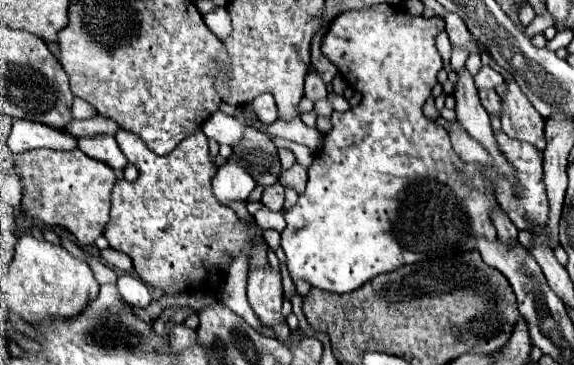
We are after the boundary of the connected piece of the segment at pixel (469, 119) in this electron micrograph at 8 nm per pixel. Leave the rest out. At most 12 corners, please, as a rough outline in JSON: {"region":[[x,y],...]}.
{"region":[[467,68],[457,72],[457,122],[495,156],[499,172],[511,168],[499,148],[475,80]]}

